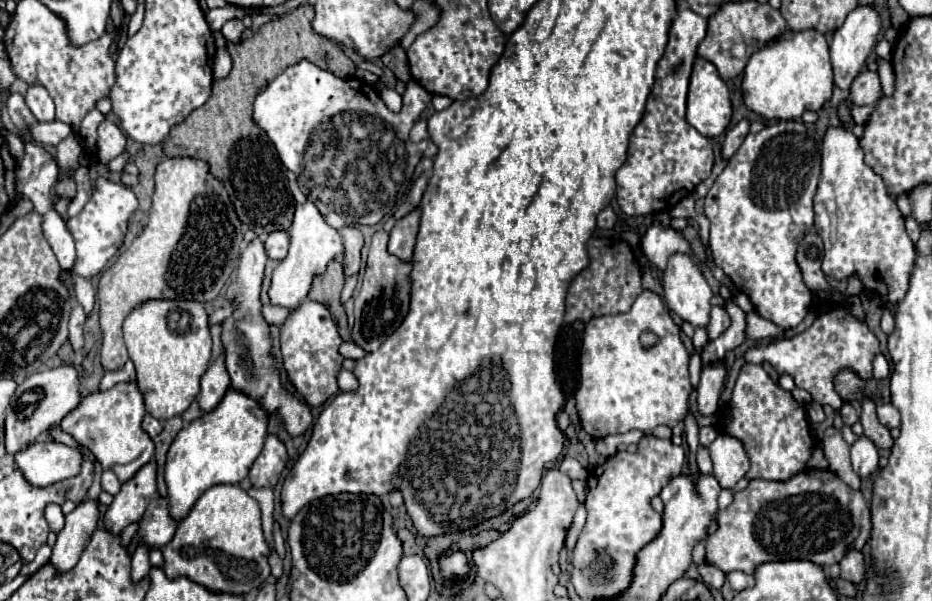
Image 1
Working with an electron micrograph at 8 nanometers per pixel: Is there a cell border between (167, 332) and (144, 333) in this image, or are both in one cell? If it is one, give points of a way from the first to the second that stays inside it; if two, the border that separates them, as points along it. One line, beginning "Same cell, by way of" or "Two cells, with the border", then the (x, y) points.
Same cell, by way of (156, 332)

